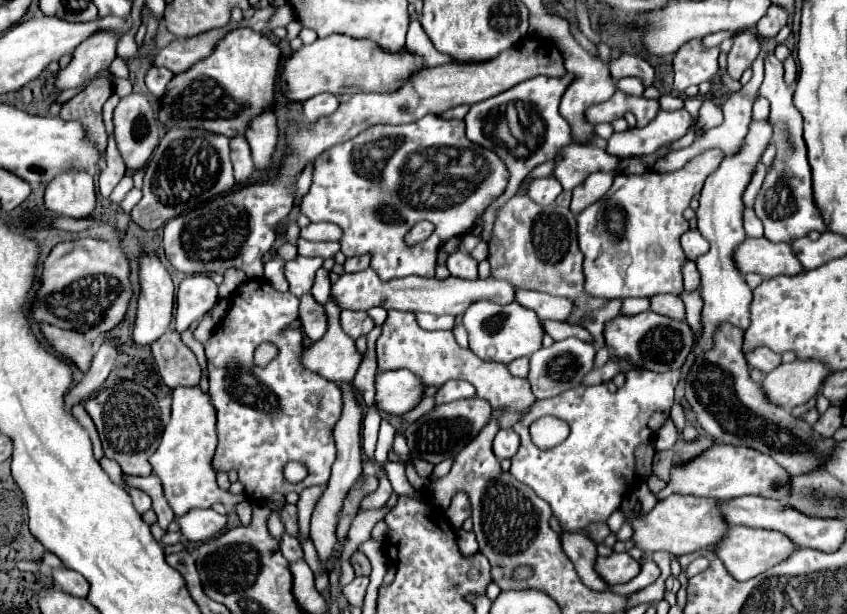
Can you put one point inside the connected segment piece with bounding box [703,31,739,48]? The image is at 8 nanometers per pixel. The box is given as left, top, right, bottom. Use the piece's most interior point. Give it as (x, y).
(713, 40)

